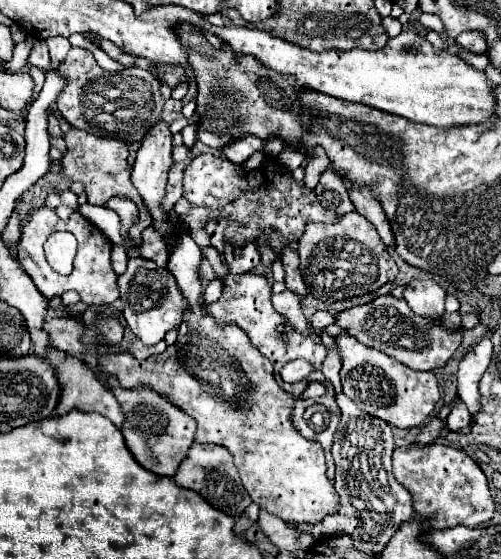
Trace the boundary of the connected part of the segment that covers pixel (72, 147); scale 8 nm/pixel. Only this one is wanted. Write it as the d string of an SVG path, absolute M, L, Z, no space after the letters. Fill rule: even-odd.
M69 129L67 133L63 133L63 139L67 145L65 157L61 159L63 177L69 181L83 183L87 201L91 205L105 205L111 197L119 197L119 195L129 197L139 207L139 217L127 232L126 237L135 247L141 247L141 243L143 243L141 233L145 227L149 227L153 223L153 217L151 217L147 205L141 201L141 195L137 193L137 189L133 189L133 185L131 185L131 167L127 165L127 143L117 141L117 139L97 137L93 133L85 133L81 129ZM101 173L107 173L107 177Z

